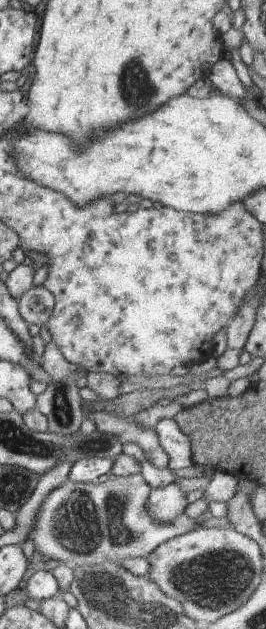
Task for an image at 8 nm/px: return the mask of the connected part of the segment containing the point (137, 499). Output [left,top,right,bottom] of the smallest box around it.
[26,474,206,568]

